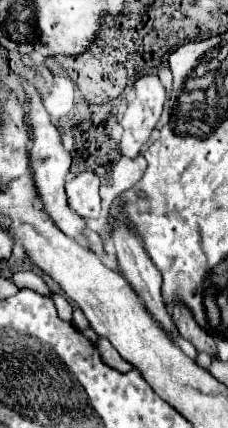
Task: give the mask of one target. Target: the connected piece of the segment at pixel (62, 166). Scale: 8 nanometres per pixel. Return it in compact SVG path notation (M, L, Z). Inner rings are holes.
M24 85L24 91L28 93L28 99L30 99L30 135L32 135L32 147L30 147L30 159L32 159L32 167L34 167L34 181L36 181L36 187L38 187L38 195L44 203L44 207L48 209L48 213L54 217L56 225L70 237L76 237L78 231L82 231L82 235L88 239L90 243L90 249L92 251L104 251L104 245L102 245L102 239L98 233L90 231L84 221L78 217L78 213L74 213L68 205L68 197L66 197L66 191L64 191L64 183L66 183L66 175L70 171L70 153L64 151L62 147L62 139L60 139L60 133L58 129L52 125L50 121L50 115L48 111L44 109L42 105L42 99L40 95L36 93L34 87L30 85Z

